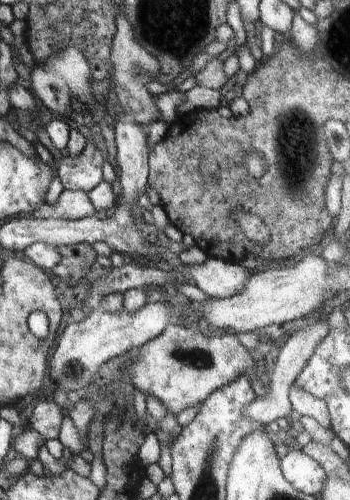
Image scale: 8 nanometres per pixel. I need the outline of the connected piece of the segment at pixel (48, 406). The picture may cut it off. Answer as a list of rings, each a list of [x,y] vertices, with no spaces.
[[[54,397],[40,399],[35,402],[32,415],[28,417],[27,423],[40,433],[44,442],[48,439],[56,439],[60,433],[60,425],[64,415],[62,414],[62,404]]]

